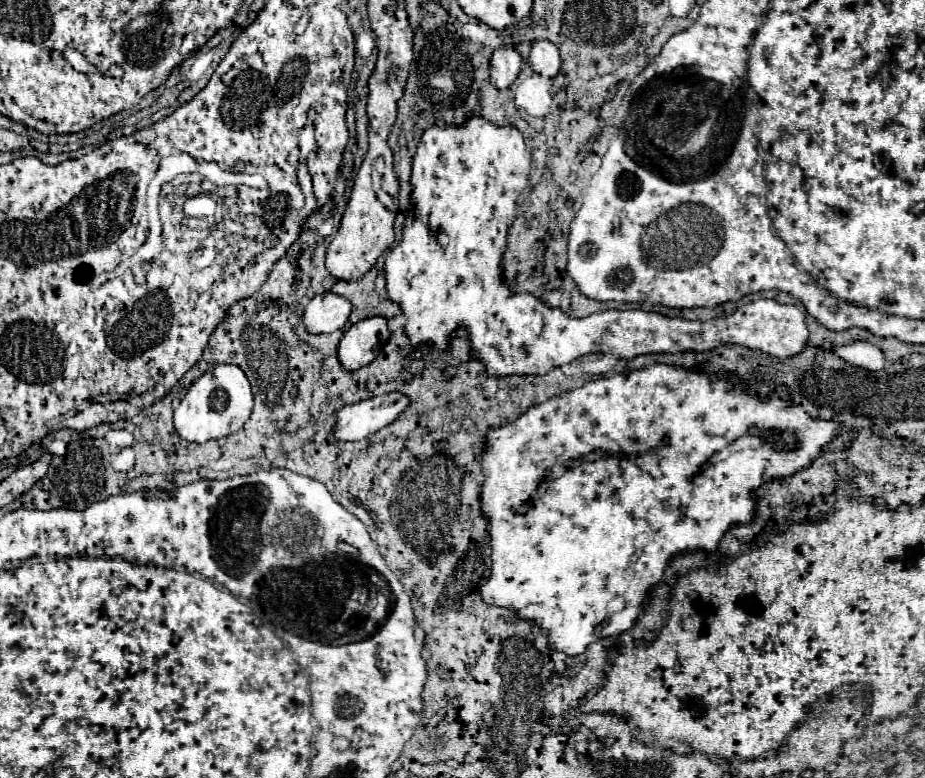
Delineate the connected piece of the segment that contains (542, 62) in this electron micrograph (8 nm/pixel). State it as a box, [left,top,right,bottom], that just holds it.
[528,39,560,77]

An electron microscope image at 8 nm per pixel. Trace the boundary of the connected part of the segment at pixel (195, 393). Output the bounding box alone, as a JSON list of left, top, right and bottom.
[174,365,254,443]

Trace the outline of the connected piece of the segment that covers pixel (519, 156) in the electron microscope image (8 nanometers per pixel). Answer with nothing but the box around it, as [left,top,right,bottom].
[384,115,808,377]

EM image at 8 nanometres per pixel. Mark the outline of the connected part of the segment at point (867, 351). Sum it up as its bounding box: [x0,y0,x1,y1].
[832,339,888,371]

